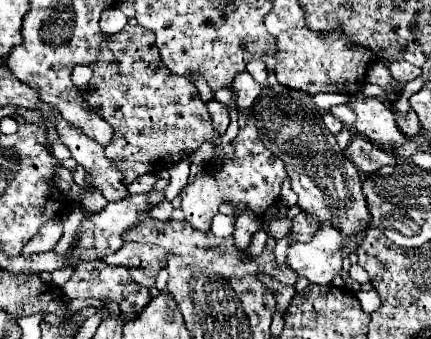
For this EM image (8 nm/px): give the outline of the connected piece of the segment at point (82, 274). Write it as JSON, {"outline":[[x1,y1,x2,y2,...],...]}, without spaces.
{"outline":[[96,261,78,263,72,277,62,287,62,293,64,293,66,299,86,299,86,297,90,297,90,299,98,299,98,301,114,301,114,303,118,303,120,313,128,315,132,319,138,317,138,313,144,309,144,305,148,305,148,301,152,299,148,289,140,287,138,283,134,283,130,279,129,268,123,266,100,267,100,263,96,263]]}

